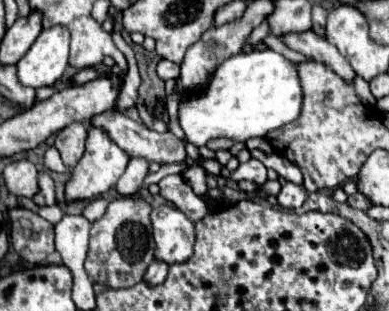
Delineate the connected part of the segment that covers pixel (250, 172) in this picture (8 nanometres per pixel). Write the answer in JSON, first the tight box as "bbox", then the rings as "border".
{"bbox":[232,159,266,185],"border":[[[250,159],[246,163],[240,163],[240,167],[232,173],[232,179],[234,181],[246,179],[246,181],[254,181],[254,183],[260,183],[262,185],[266,181],[266,167],[260,161]]]}

